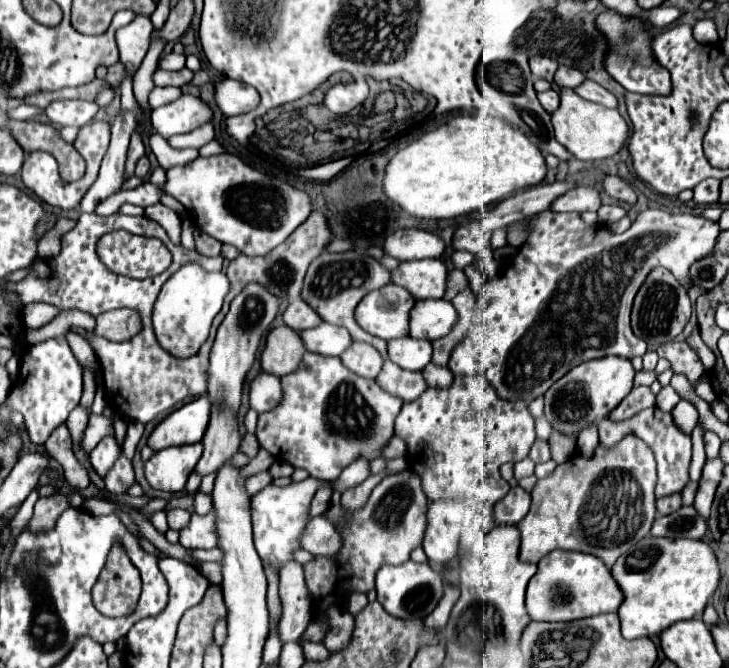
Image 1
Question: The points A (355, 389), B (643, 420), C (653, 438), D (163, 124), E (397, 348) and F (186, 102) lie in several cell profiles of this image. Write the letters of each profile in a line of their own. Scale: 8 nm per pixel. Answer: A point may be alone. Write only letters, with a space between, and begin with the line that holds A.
A
B C
D F
E

